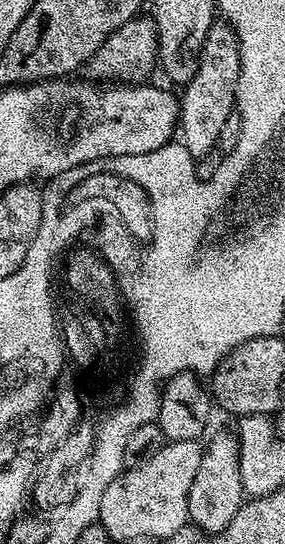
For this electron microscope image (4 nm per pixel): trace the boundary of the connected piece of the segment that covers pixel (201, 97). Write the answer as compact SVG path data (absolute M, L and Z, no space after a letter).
M216 22L211 25L209 34L201 46L197 70L193 78L182 89L179 102L178 135L183 149L193 158L207 156L219 147L221 129L225 118L236 111L235 87L239 81L239 39L231 25Z

